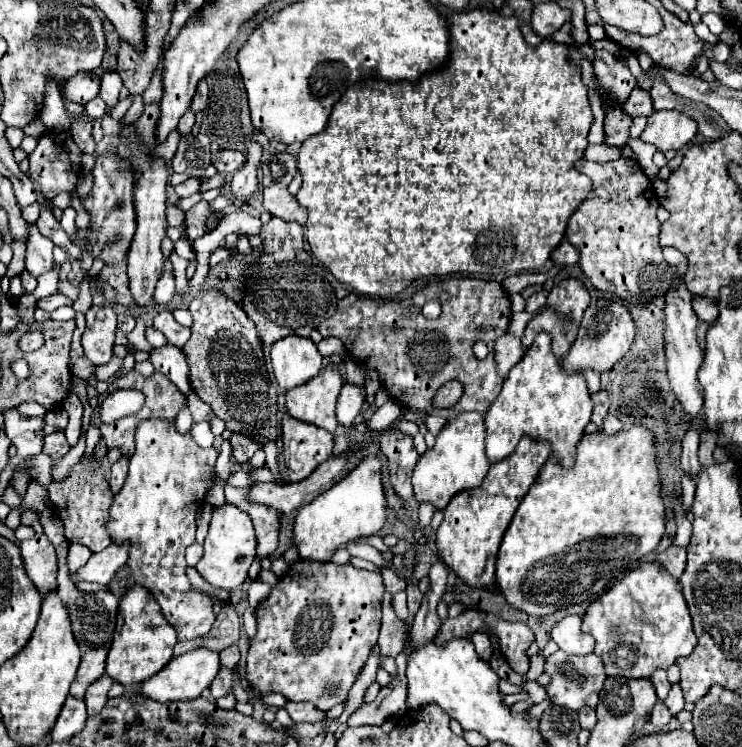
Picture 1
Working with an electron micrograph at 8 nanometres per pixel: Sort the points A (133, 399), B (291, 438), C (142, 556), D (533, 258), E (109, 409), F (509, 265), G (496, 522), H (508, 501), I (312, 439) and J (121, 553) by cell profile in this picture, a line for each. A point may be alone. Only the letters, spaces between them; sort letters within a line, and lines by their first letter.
A E
B I
C
D F
G H
J

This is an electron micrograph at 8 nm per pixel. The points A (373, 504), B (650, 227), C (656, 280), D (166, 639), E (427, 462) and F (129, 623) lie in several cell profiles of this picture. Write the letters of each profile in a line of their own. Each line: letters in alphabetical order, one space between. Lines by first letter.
A
B C
D F
E

